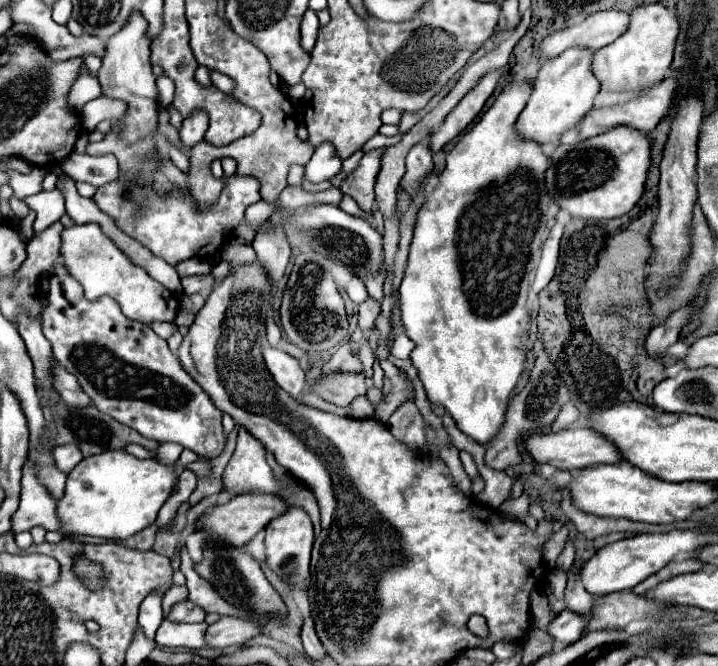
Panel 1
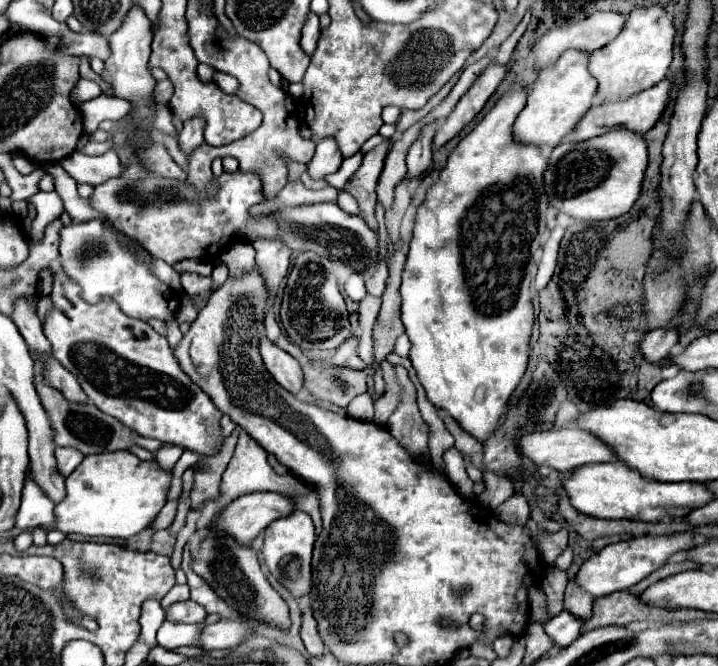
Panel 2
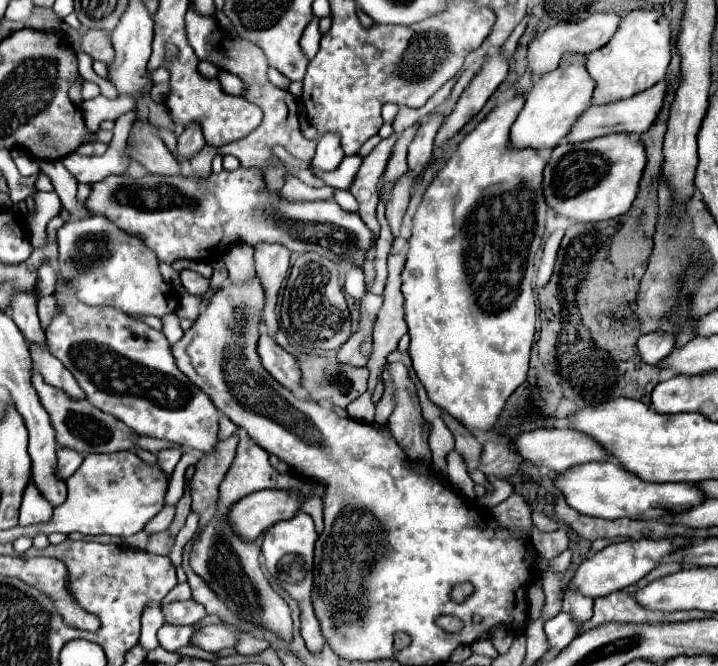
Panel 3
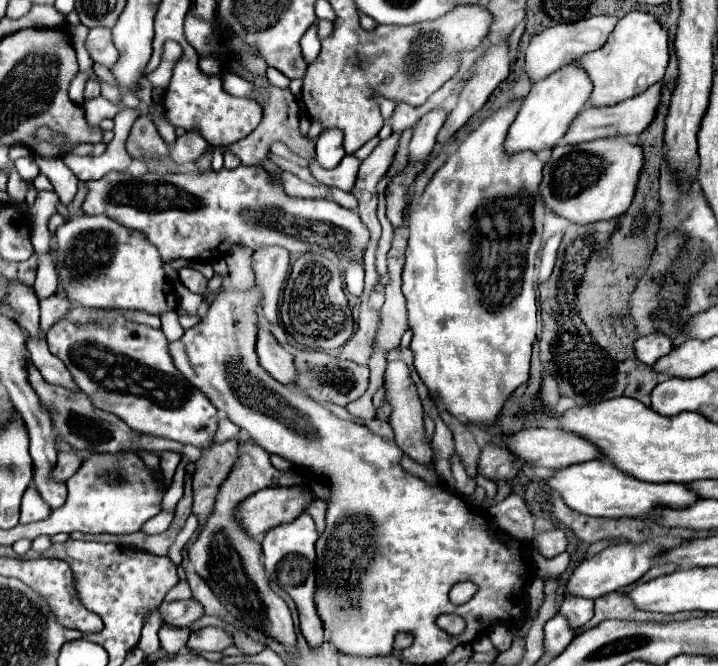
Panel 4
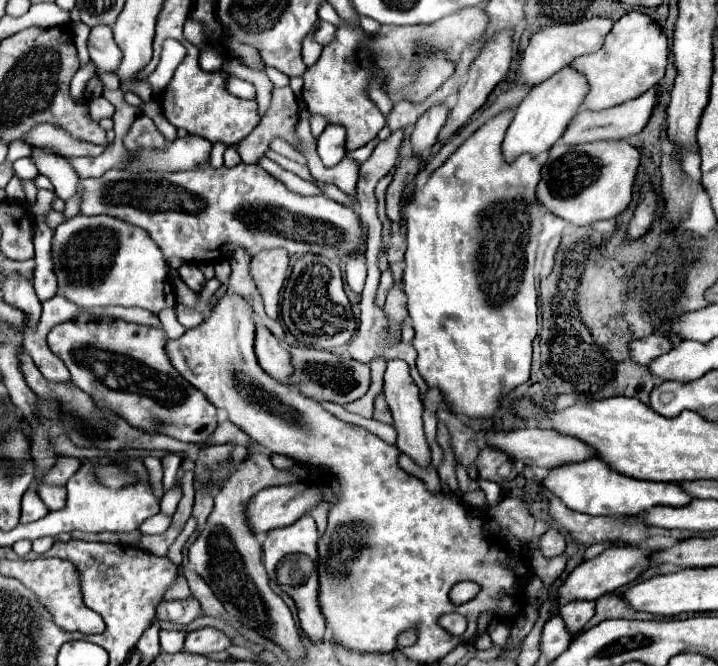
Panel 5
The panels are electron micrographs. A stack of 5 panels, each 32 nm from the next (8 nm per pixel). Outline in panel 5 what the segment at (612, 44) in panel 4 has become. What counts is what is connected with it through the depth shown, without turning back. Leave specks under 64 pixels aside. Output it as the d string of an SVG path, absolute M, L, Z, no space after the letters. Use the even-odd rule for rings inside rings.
M628 12L622 16L612 32L608 34L604 46L588 56L576 58L570 66L584 72L590 82L590 94L586 96L582 108L602 110L614 104L622 104L624 100L632 100L644 94L648 88L658 84L664 78L666 62L668 62L668 44L666 34L660 30L660 24L642 12Z

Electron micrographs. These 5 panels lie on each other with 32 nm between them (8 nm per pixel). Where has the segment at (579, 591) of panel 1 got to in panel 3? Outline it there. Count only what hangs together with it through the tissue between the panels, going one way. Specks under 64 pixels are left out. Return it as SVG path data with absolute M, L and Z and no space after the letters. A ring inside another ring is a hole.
M568 586L566 592L564 592L564 606L562 606L562 610L568 612L576 622L582 624L582 622L592 618L592 604L594 604L594 600L590 596L584 596L578 590Z

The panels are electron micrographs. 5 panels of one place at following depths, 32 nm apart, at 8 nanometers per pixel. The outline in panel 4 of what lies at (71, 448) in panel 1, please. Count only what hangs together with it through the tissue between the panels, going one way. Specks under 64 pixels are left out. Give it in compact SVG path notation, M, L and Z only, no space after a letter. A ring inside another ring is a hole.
M58 452L58 464L52 470L52 478L64 482L80 468L80 464L82 464L82 458L78 454L74 454L74 452Z

